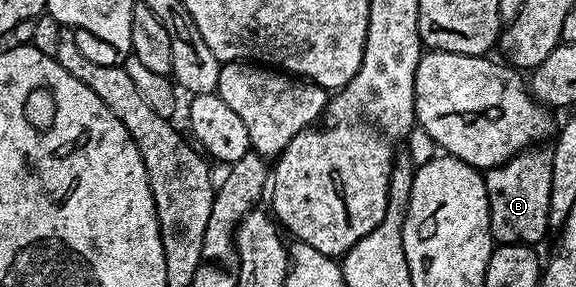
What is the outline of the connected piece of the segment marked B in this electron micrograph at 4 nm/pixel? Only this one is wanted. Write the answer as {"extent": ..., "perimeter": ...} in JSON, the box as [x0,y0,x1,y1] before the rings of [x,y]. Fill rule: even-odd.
{"extent":[484,146,552,245],"perimeter":[[[534,146],[517,153],[505,164],[484,173],[487,202],[489,203],[489,232],[497,244],[540,245],[540,240],[551,232],[549,207],[551,206],[552,151]]]}

